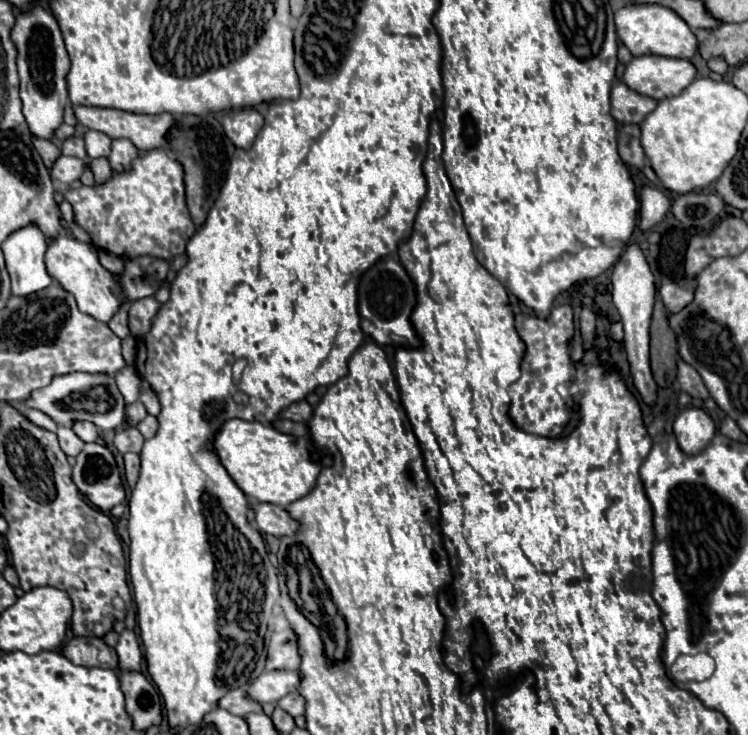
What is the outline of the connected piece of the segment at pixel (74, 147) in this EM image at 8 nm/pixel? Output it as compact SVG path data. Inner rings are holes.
M70 136L64 140L62 144L62 154L66 156L76 156L76 158L86 158L86 148L84 148L84 140L78 136Z

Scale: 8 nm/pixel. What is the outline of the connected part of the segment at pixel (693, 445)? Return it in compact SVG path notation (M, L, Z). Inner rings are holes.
M692 406L682 410L676 416L672 430L674 430L676 442L680 442L680 450L684 450L684 454L700 454L700 450L704 450L704 446L708 446L708 442L712 440L714 432L716 432L714 422L706 411Z

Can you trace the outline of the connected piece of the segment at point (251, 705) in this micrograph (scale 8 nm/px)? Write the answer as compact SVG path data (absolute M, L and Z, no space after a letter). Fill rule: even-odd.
M230 690L224 698L218 700L218 708L224 708L236 716L244 716L246 712L262 712L262 706L250 700L246 696L246 690Z

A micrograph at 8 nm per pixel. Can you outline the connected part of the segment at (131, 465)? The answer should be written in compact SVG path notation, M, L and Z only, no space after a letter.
M124 454L124 464L126 464L126 482L130 488L134 488L134 484L138 482L138 474L140 474L140 456L138 454Z

